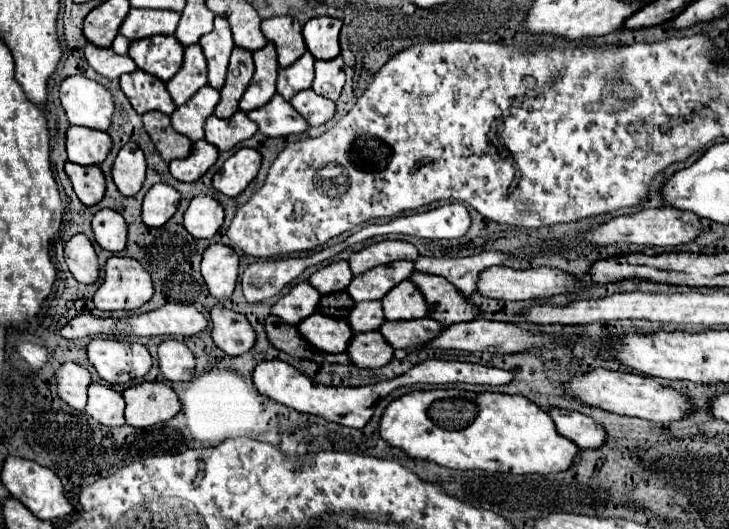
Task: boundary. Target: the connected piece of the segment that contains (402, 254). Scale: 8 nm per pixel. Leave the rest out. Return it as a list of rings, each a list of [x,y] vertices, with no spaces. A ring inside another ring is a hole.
[[[387,239],[387,241],[373,243],[373,245],[357,251],[357,253],[353,253],[347,259],[347,263],[349,263],[353,275],[361,275],[363,271],[367,271],[371,267],[377,267],[377,265],[393,263],[393,261],[399,261],[399,259],[415,261],[417,257],[419,257],[419,253],[411,243]]]

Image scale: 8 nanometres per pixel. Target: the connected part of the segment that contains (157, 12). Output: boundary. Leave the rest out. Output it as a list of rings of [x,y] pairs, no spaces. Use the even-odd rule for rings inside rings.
[[[131,9],[119,29],[123,37],[129,41],[145,39],[153,35],[173,35],[179,23],[177,11],[163,11],[163,9]]]

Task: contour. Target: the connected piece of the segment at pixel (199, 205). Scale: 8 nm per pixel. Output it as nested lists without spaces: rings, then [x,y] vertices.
[[[199,195],[189,203],[183,225],[195,239],[211,239],[219,231],[223,217],[225,211],[221,203],[211,197]]]

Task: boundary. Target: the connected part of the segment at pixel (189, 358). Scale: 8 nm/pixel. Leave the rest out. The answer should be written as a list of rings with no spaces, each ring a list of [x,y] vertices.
[[[163,341],[159,345],[159,371],[167,381],[189,381],[195,369],[195,357],[181,341]]]

